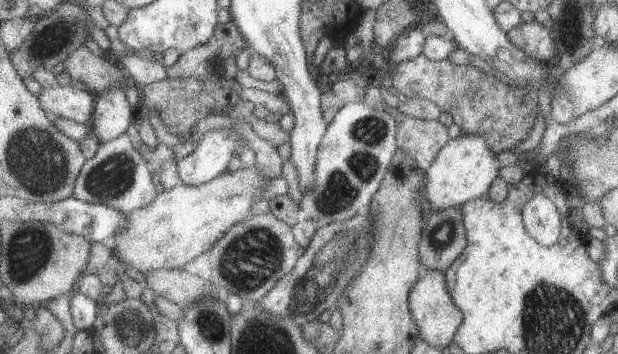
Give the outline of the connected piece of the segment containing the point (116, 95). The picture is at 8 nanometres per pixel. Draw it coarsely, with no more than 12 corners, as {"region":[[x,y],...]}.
{"region":[[127,87],[97,98],[94,125],[102,145],[119,138],[136,119]]}

